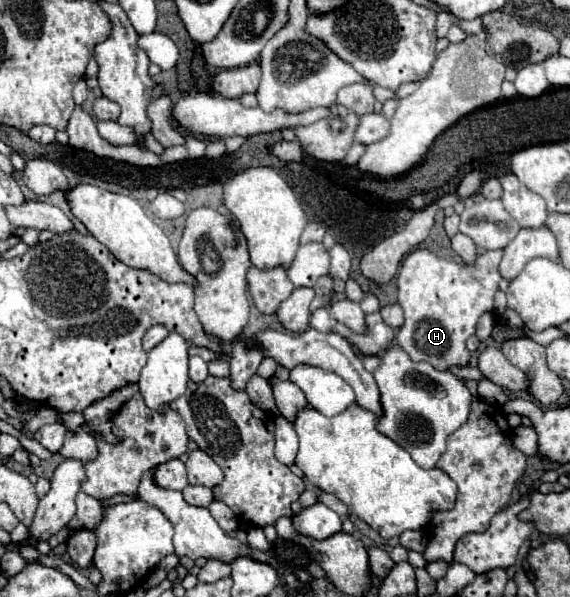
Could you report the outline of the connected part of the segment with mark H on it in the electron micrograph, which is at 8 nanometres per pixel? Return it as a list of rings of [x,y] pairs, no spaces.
[[[428,249],[412,251],[398,273],[398,303],[404,309],[404,325],[398,331],[398,345],[412,361],[426,361],[438,371],[450,367],[466,367],[470,351],[466,349],[468,335],[476,333],[476,323],[482,313],[492,309],[498,291],[498,263],[502,251],[484,251],[474,263],[456,263],[436,257]]]

